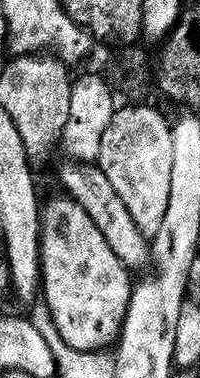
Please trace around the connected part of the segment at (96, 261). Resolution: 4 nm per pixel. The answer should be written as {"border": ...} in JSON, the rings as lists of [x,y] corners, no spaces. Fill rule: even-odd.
{"border":[[[71,197],[52,199],[42,207],[40,217],[40,264],[43,267],[42,299],[48,302],[48,311],[56,322],[59,338],[75,351],[103,352],[115,344],[124,328],[134,288],[129,269],[114,255],[104,234],[85,209]]]}

